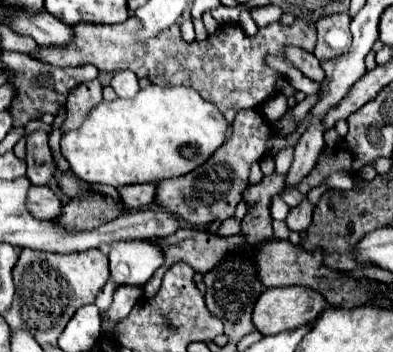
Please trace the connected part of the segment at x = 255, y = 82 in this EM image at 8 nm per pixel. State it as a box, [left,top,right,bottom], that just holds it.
[34,16,316,124]

